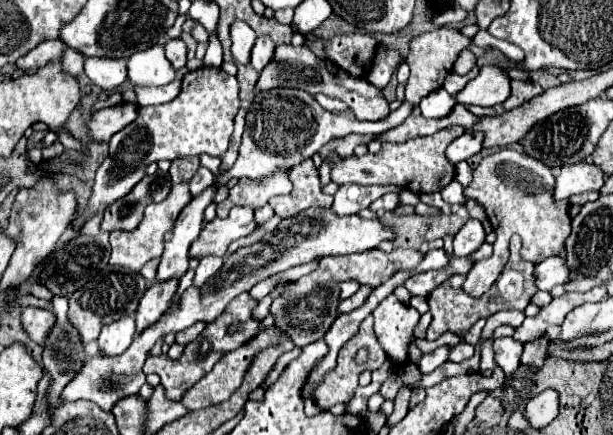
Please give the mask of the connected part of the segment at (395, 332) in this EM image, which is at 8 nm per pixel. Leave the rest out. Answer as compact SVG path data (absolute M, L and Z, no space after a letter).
M390 294L374 312L374 332L384 352L394 362L404 362L408 358L408 342L414 336L414 326L420 320L420 314L404 306L394 294Z

